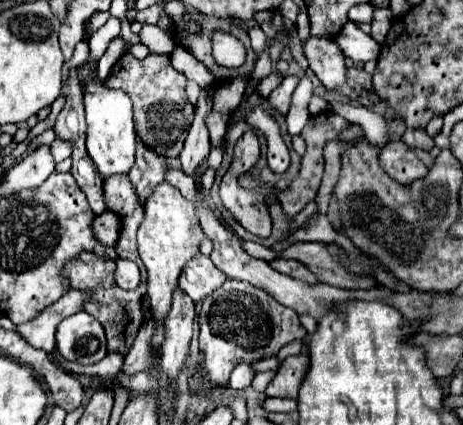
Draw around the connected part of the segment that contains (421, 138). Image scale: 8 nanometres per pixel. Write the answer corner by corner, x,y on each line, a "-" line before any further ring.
421,129
421,131
405,131
403,133
403,141
405,143
409,143
411,147
417,147
417,149
423,149
423,151
431,151
433,149
433,139
425,133
425,129

